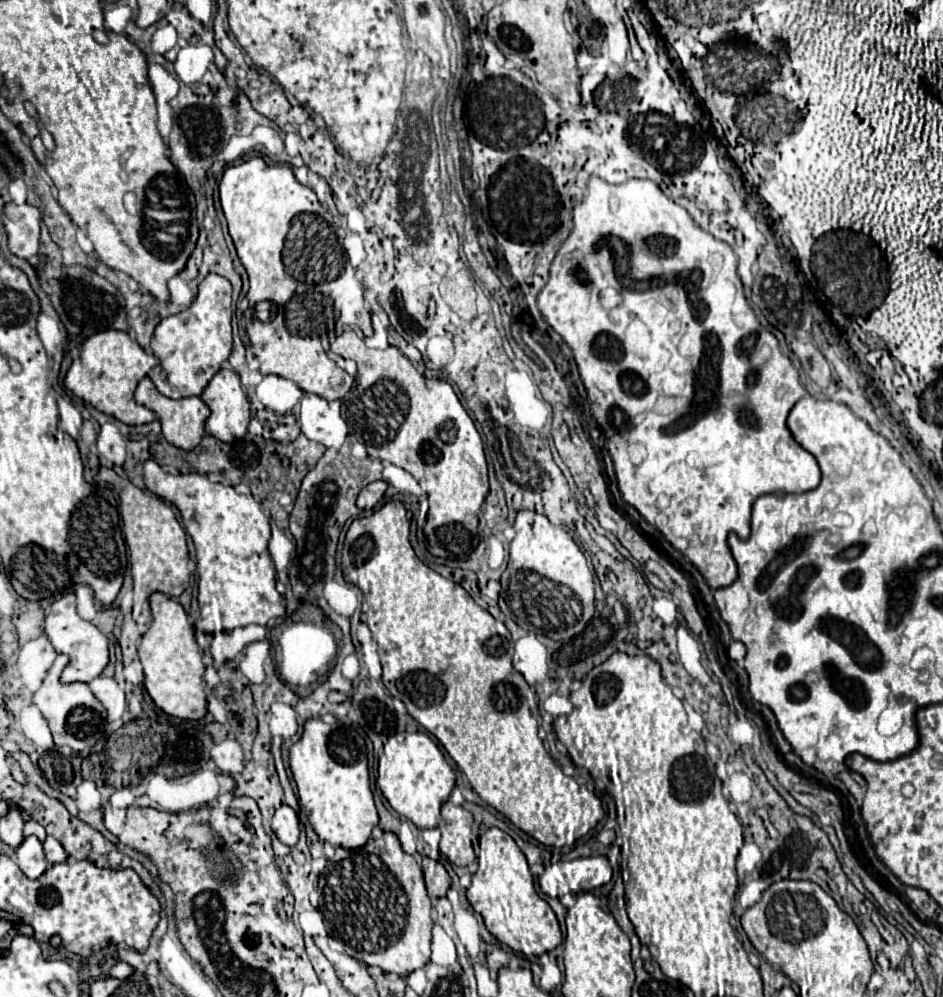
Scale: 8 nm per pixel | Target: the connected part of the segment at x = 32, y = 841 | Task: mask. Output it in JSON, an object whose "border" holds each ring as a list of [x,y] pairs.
{"border":[[[28,836],[16,850],[16,862],[28,878],[32,880],[40,878],[48,868],[44,850],[42,850],[42,842],[36,836]]]}

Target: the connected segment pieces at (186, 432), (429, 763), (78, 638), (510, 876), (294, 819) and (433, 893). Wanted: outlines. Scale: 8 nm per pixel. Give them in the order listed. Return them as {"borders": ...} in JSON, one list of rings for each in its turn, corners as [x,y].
{"borders":[[[[146,376],[138,382],[138,388],[136,388],[136,402],[150,408],[152,412],[156,412],[160,424],[162,424],[162,434],[164,438],[174,444],[176,448],[182,448],[182,450],[192,450],[200,444],[200,438],[204,434],[204,422],[206,418],[210,416],[210,408],[198,398],[198,396],[190,396],[190,398],[180,398],[180,400],[172,400],[172,398],[166,398],[162,396],[156,386],[152,384],[152,380]]],[[[424,731],[396,732],[384,744],[384,754],[378,766],[378,786],[388,804],[404,818],[412,820],[418,828],[436,828],[440,808],[450,798],[456,784],[456,772],[446,762],[436,742]]],[[[74,592],[64,594],[60,600],[52,604],[52,610],[46,614],[44,632],[54,646],[58,654],[66,654],[70,658],[68,666],[64,668],[60,682],[72,684],[72,682],[92,682],[96,676],[102,674],[102,670],[108,664],[108,638],[90,622],[82,620],[76,612],[76,596]]],[[[490,828],[480,836],[478,872],[472,876],[466,896],[472,908],[482,914],[490,934],[514,952],[540,956],[554,950],[562,942],[562,932],[554,910],[534,890],[534,878],[524,852],[516,846],[512,836],[500,828]]],[[[282,804],[282,806],[274,812],[272,830],[274,830],[274,834],[278,836],[278,840],[280,840],[282,844],[294,846],[294,844],[298,842],[298,834],[300,834],[298,814],[296,814],[288,804]]],[[[424,856],[422,874],[424,874],[424,882],[426,882],[426,890],[428,890],[430,898],[446,896],[446,892],[450,888],[450,876],[438,860],[432,860],[432,858]]]]}

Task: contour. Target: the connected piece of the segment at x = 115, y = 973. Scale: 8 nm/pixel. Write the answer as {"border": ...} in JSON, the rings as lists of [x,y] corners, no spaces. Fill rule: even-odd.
{"border":[[[116,962],[112,968],[110,968],[110,972],[108,972],[108,976],[112,976],[112,978],[118,978],[118,980],[126,980],[130,974],[134,972],[134,968],[130,966],[130,964],[126,964],[126,962]]]}

